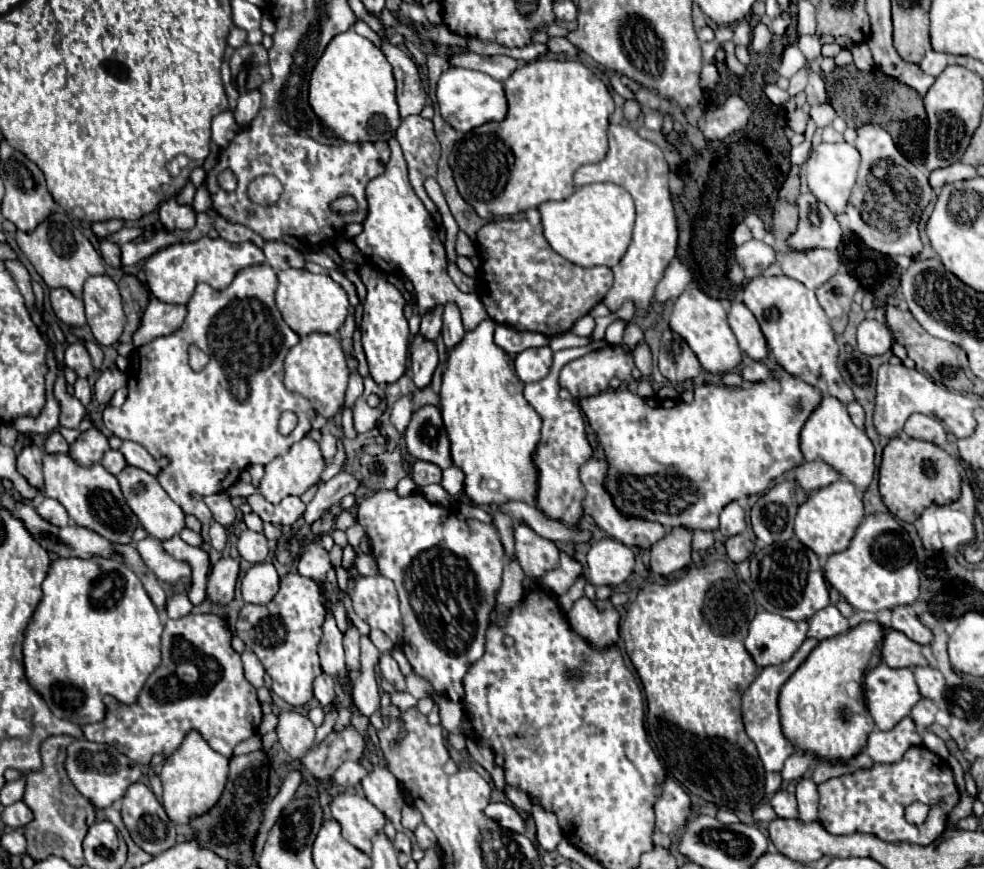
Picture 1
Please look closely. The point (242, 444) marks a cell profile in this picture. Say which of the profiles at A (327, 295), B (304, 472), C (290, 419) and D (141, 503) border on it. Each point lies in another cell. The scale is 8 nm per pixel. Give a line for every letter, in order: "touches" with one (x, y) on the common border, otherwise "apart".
A: touches (280, 310)
B: touches (286, 452)
C: touches (293, 429)
D: touches (169, 496)

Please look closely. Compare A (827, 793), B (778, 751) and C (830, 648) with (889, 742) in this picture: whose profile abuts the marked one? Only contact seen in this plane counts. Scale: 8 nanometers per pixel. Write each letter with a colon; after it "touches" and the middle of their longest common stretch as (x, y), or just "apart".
A: touches (901, 757)
B: apart
C: touches (867, 738)

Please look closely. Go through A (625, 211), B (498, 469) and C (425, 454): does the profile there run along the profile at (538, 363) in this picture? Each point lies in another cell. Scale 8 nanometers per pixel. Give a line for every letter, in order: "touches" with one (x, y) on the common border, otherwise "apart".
A: apart
B: touches (516, 372)
C: apart

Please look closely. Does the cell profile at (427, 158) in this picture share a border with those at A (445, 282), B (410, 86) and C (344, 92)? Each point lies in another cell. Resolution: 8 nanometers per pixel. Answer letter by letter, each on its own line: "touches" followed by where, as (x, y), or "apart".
A: touches (408, 176)
B: touches (410, 115)
C: touches (397, 127)

